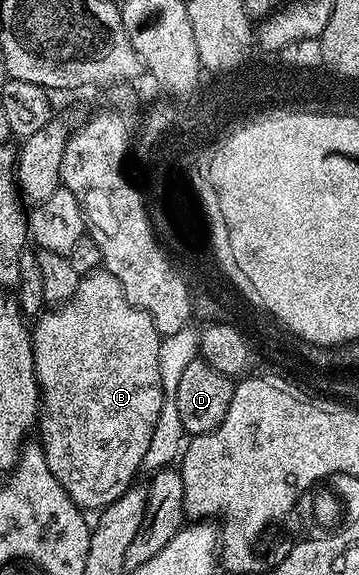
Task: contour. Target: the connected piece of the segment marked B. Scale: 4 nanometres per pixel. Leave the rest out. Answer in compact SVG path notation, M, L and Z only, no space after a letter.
M95 270L80 279L77 290L69 299L62 301L50 312L44 311L42 315L34 321L33 335L31 337L31 349L35 355L35 378L39 381L39 395L41 403L37 417L38 439L43 445L45 462L61 482L61 486L73 498L73 502L84 510L102 510L108 508L114 500L121 498L128 488L132 487L134 478L143 468L145 450L149 450L149 442L153 438L153 426L157 426L157 418L163 412L163 383L161 382L161 366L159 365L159 342L160 334L155 328L155 323L151 320L148 312L143 312L129 302L129 298L123 293L121 282L113 278L113 274L106 270Z

